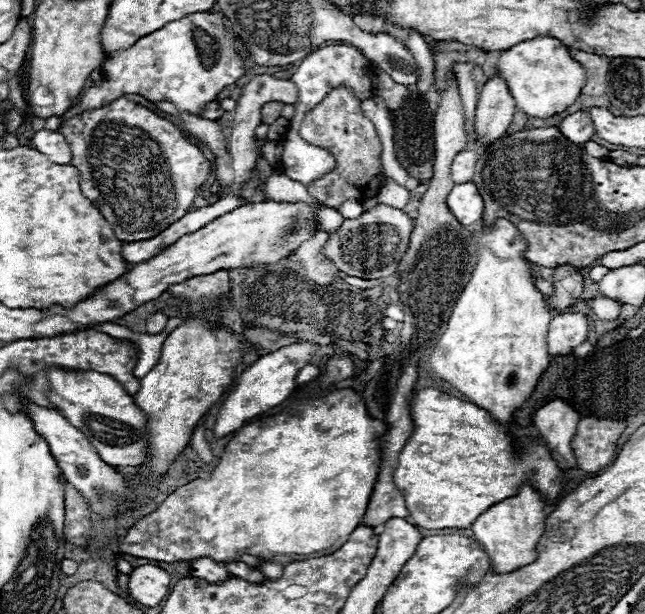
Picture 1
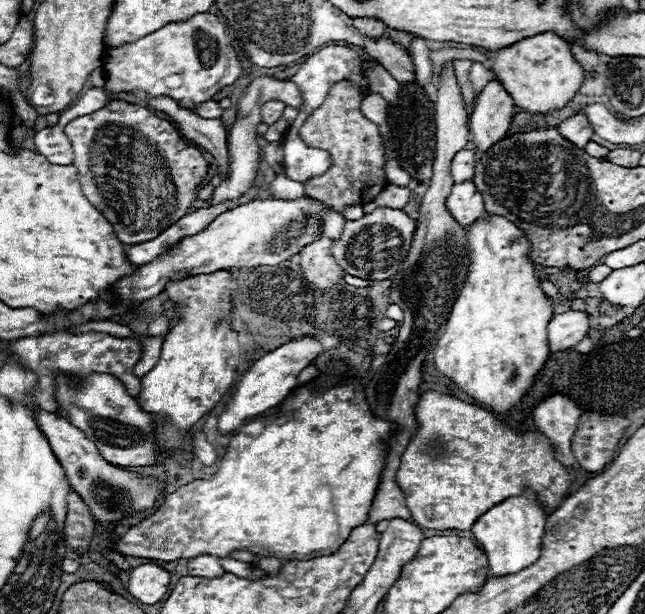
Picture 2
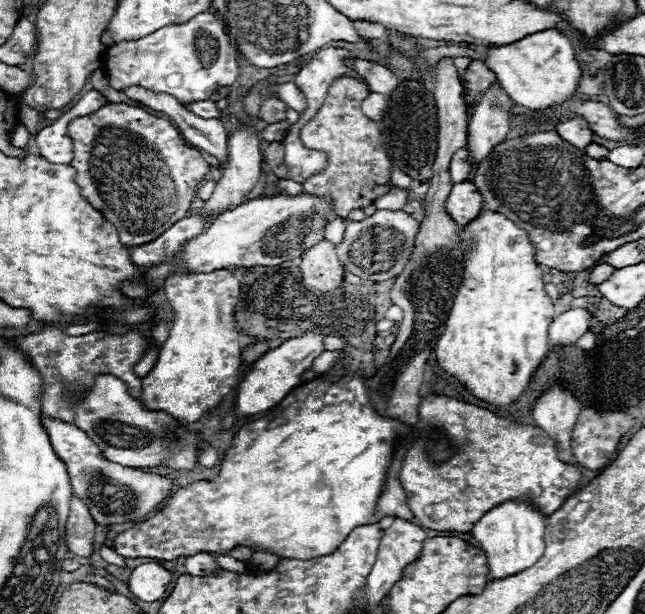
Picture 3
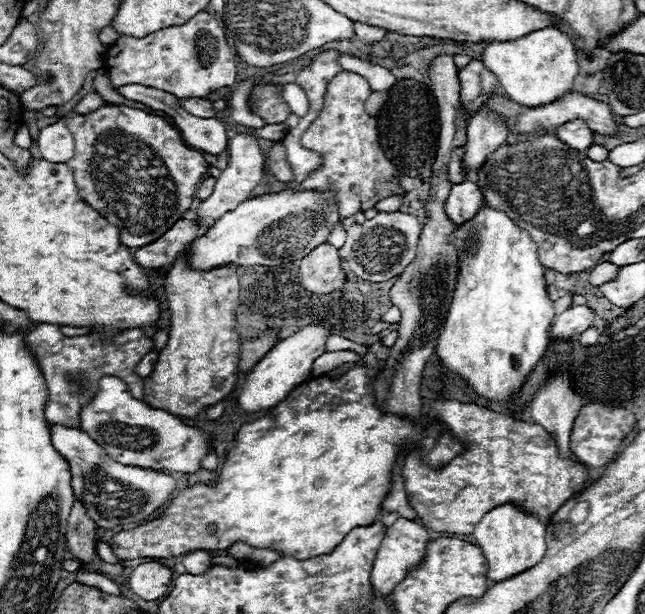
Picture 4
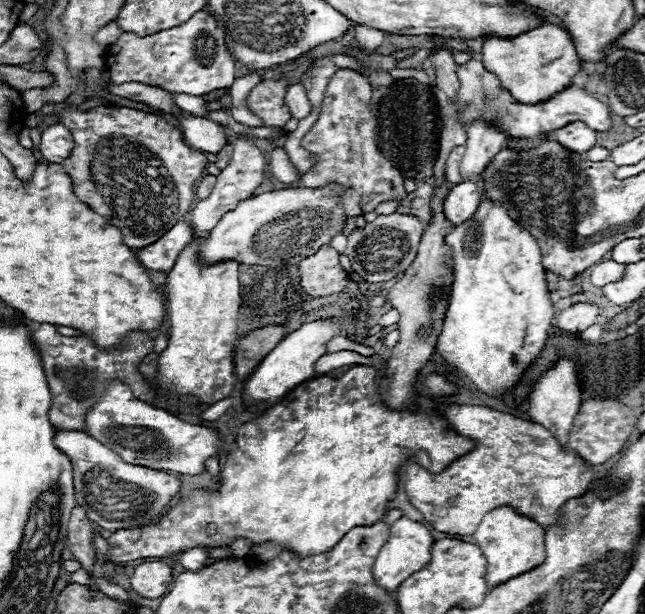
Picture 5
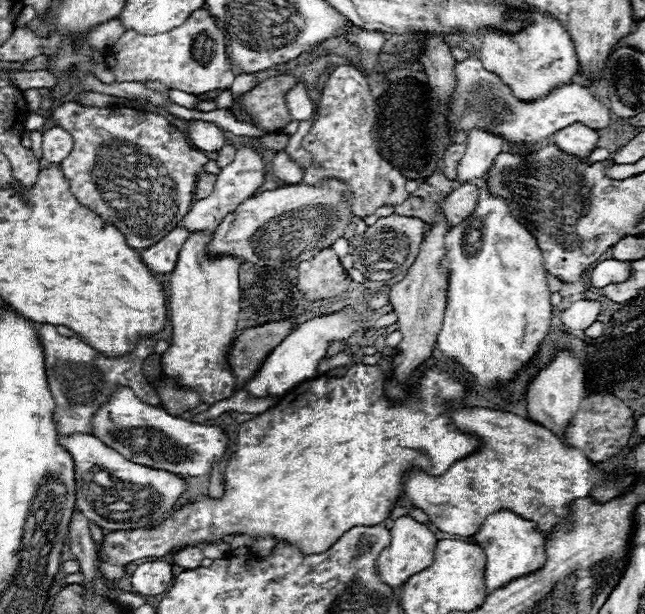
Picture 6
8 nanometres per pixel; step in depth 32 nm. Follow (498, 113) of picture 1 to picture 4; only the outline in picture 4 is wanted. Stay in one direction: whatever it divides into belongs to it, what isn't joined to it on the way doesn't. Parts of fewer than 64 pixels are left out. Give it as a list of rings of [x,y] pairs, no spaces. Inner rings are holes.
[[[482,110],[468,122],[466,132],[468,140],[466,140],[464,168],[468,176],[474,172],[478,174],[488,156],[494,154],[502,144],[506,144],[508,128],[498,114],[488,114],[486,110]]]

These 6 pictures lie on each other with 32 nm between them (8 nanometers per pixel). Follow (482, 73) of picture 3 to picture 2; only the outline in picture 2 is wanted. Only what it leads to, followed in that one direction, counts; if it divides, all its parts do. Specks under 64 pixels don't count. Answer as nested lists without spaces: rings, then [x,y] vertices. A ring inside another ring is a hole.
[[[474,62],[474,64],[472,64],[472,68],[470,68],[468,78],[470,78],[472,86],[474,86],[474,94],[478,96],[478,94],[484,90],[484,86],[486,86],[490,80],[494,80],[496,76],[494,76],[490,70],[486,70],[486,68],[484,68],[484,64]]]

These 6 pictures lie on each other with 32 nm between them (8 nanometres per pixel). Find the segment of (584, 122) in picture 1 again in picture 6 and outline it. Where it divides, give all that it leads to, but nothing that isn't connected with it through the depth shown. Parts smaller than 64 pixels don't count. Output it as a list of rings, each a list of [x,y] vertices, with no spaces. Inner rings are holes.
[[[576,122],[574,126],[566,126],[566,130],[558,130],[558,134],[552,134],[548,138],[548,142],[556,144],[562,152],[582,160],[596,148],[598,130],[592,130],[592,128]]]

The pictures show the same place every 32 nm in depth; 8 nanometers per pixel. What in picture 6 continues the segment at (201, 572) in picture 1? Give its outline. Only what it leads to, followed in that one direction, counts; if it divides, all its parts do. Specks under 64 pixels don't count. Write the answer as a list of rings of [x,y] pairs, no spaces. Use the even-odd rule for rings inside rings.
[[[188,546],[188,548],[180,548],[178,552],[172,554],[174,556],[174,564],[182,566],[184,570],[194,570],[200,566],[202,562],[202,550],[196,548],[196,546]]]

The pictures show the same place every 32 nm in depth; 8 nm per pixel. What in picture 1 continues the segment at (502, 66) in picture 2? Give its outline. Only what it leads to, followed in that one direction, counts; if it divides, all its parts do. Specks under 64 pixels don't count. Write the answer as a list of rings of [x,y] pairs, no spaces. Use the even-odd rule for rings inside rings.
[[[538,36],[502,50],[496,62],[496,72],[506,80],[516,106],[532,118],[548,118],[556,112],[564,112],[574,104],[586,84],[584,66],[576,62],[570,56],[570,48],[554,36]]]

